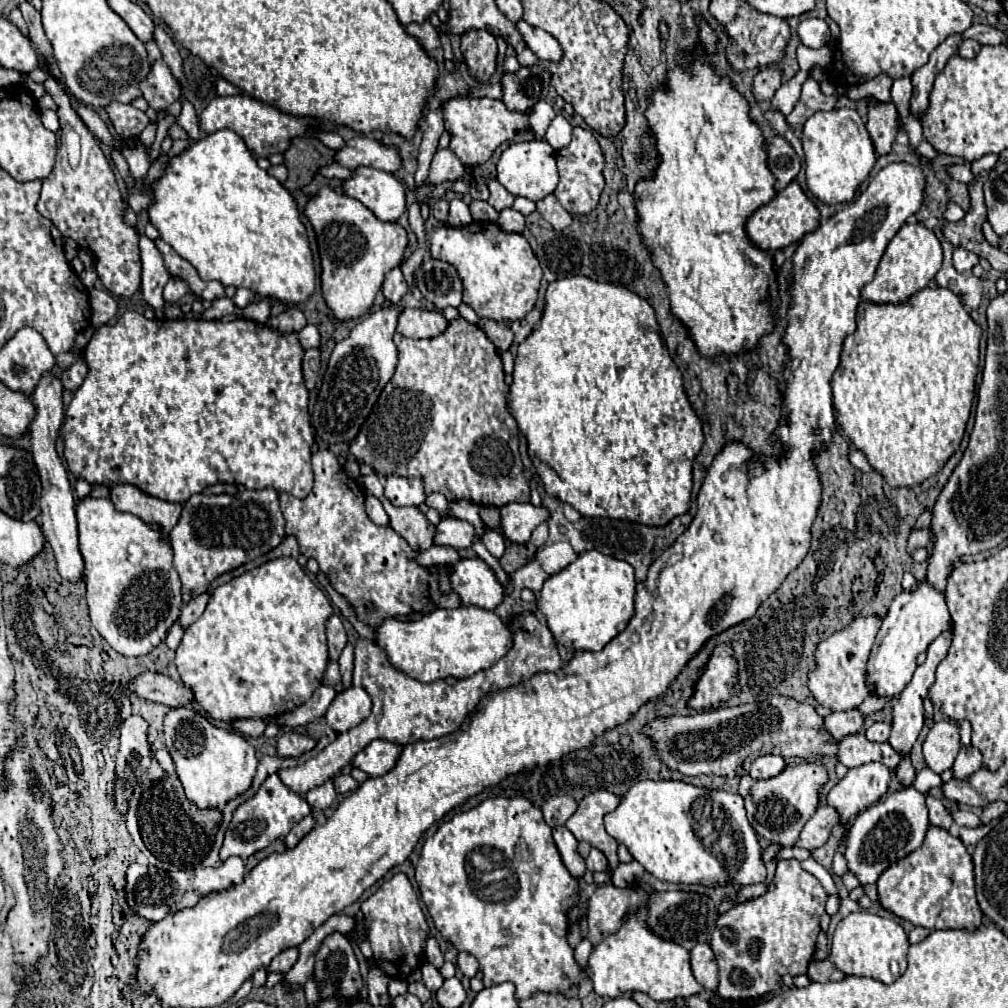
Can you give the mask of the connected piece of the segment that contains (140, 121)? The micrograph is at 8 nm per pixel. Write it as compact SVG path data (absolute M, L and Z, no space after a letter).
M110 102L106 106L106 112L110 116L110 122L114 124L118 136L122 140L136 138L146 126L148 126L148 116L140 110L136 110L130 104L120 104L120 102Z

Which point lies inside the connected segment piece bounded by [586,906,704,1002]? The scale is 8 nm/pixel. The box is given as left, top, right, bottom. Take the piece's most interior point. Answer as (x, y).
(634, 959)

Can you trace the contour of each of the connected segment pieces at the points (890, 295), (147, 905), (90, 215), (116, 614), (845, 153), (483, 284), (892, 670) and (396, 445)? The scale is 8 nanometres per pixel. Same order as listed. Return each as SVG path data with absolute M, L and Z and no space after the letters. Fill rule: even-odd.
M910 220L890 240L872 282L868 282L862 288L862 298L870 300L870 302L886 302L886 304L906 302L914 292L918 292L930 284L930 280L940 270L940 266L942 266L940 240L936 238L936 234L932 230L924 228L918 220Z
M230 856L218 868L194 868L194 870L176 870L176 872L162 872L154 866L150 868L150 866L142 866L142 864L132 864L126 872L128 902L134 908L134 912L138 912L142 918L160 922L168 914L196 906L198 900L208 896L210 892L220 892L234 884L242 884L244 876L246 876L244 860L238 856Z
M48 76L44 82L48 94L58 104L58 118L60 118L60 132L62 142L58 148L56 164L50 176L42 182L42 194L38 200L38 212L48 218L62 236L72 238L78 242L80 248L88 248L88 252L96 260L96 272L110 294L116 296L132 296L140 290L142 282L142 262L140 262L140 248L138 238L140 232L136 226L124 222L124 198L116 184L116 176L98 146L98 140L90 134L90 130L82 124L76 110L70 106L68 96L62 88L62 82ZM76 132L80 136L80 162L72 166L66 152L66 134Z
M92 496L84 498L76 506L76 516L80 530L80 552L84 558L84 582L88 588L86 602L94 628L122 656L142 656L152 652L160 642L164 642L184 604L182 584L172 564L172 548L168 538L138 516L118 512L110 500L94 500Z
M834 108L810 116L802 130L808 190L824 204L850 202L876 164L874 142L856 110Z
M472 222L462 228L440 226L430 238L432 258L456 268L464 292L462 300L478 318L494 322L522 320L536 304L542 280L542 268L528 240L522 234L504 232L498 224Z
M918 580L914 592L900 592L878 630L874 648L870 652L870 682L874 684L874 694L896 696L904 690L916 670L916 658L924 652L936 636L952 628L952 618L946 608L944 594L934 590L928 580Z
M458 318L442 336L414 340L396 332L394 344L398 348L396 372L382 390L374 412L362 424L358 440L350 444L350 452L384 476L422 476L426 494L440 492L448 500L468 498L476 504L490 506L502 506L510 500L530 500L530 488L518 452L520 430L508 412L510 388L504 382L502 360L486 334L478 326Z

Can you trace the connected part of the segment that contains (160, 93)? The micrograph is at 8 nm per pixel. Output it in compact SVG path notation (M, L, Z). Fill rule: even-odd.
M162 60L152 62L150 74L140 84L140 92L156 112L166 112L172 102L180 100L180 84Z

